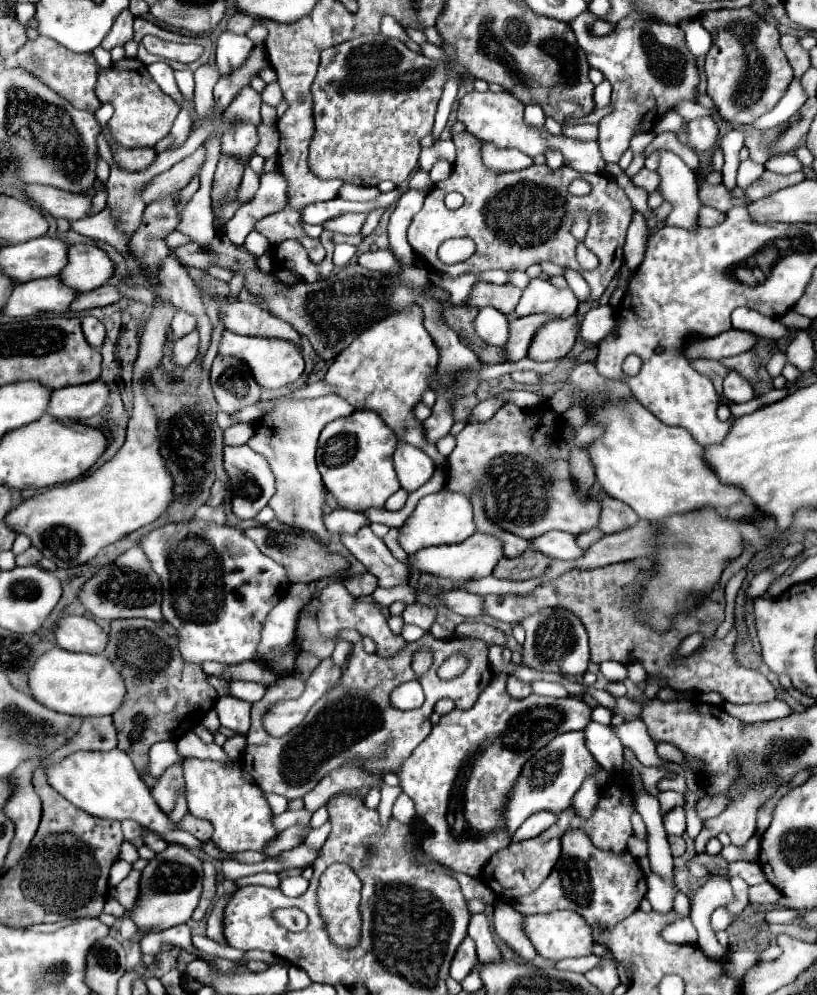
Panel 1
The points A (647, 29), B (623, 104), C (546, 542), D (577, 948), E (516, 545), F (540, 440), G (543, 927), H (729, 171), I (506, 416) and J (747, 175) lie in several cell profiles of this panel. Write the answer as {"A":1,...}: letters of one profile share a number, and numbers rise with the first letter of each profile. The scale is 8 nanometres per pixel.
{"A":1,"B":1,"C":2,"D":3,"E":4,"F":5,"G":3,"H":6,"I":5,"J":7}

